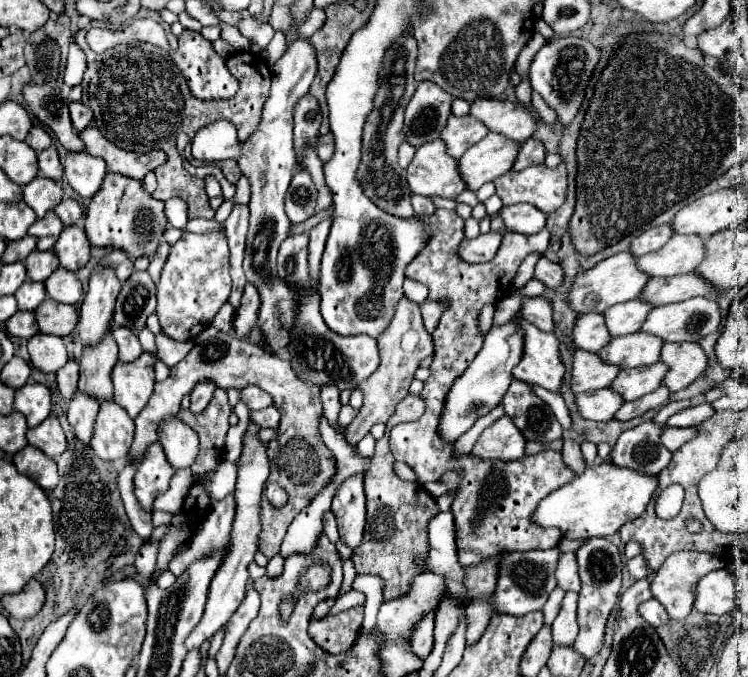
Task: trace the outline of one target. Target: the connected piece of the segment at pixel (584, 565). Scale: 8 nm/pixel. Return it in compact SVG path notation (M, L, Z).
M589 537L585 543L577 549L577 565L579 565L579 577L581 577L581 591L579 591L579 635L573 643L575 651L579 651L583 657L593 657L603 647L603 635L605 635L605 621L611 613L611 609L617 603L619 589L621 589L621 555L619 549L607 541Z

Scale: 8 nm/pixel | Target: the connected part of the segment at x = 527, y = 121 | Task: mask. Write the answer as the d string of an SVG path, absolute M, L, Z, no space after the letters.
M479 99L471 105L469 115L479 119L489 131L523 143L535 131L535 119L521 103L501 99Z

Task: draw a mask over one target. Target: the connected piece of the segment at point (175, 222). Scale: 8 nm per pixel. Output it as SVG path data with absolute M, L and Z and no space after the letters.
M169 199L167 203L165 203L165 213L167 213L167 219L169 219L169 223L173 225L173 227L177 227L177 229L181 229L181 227L185 227L185 223L187 223L187 205L185 205L185 201L181 201L181 199Z

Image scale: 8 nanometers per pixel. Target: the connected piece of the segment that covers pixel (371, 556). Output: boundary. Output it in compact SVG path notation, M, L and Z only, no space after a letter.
M407 395L397 405L393 417L387 421L385 435L377 441L375 455L371 459L369 471L365 473L367 525L365 525L363 543L359 545L359 549L353 551L353 563L357 573L377 575L385 581L383 601L389 601L391 597L403 597L413 577L421 573L421 567L417 565L417 561L427 557L427 549L429 549L427 525L429 525L429 519L435 513L439 513L435 499L419 483L407 483L393 473L393 455L389 451L389 431L403 421L419 419L423 411L425 411L425 405L423 405L423 397L419 395Z

